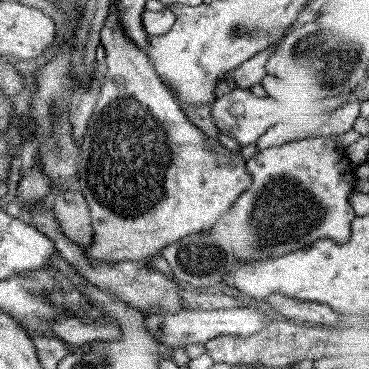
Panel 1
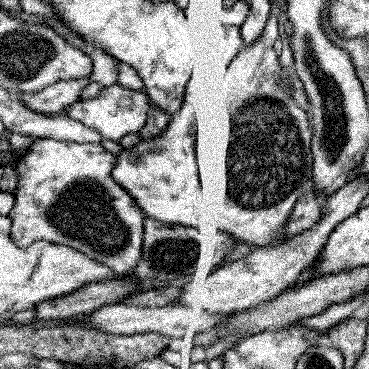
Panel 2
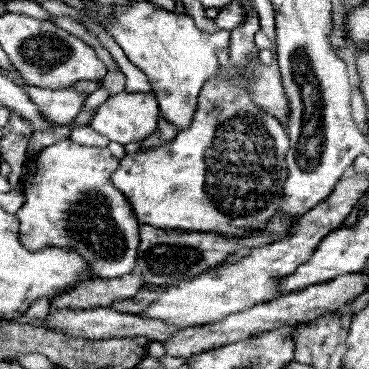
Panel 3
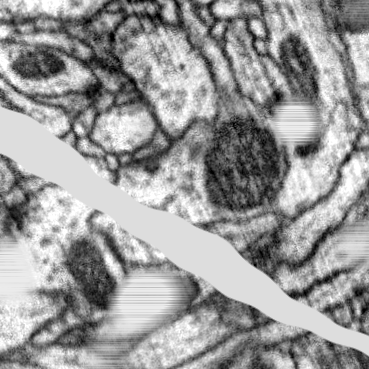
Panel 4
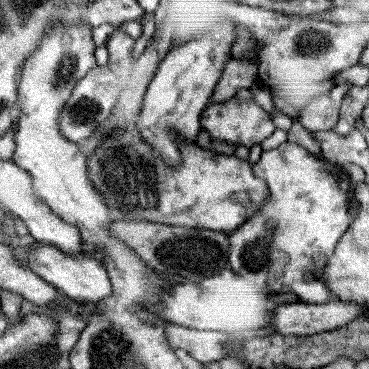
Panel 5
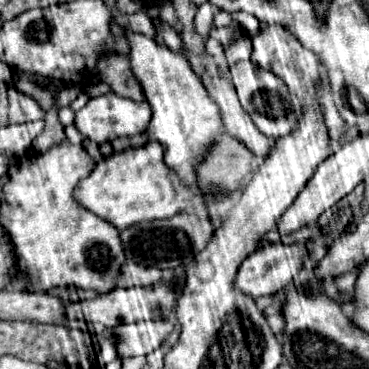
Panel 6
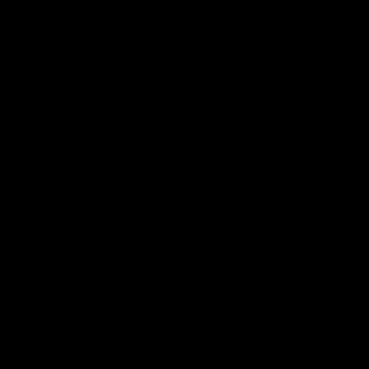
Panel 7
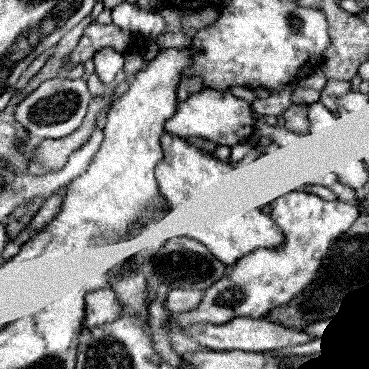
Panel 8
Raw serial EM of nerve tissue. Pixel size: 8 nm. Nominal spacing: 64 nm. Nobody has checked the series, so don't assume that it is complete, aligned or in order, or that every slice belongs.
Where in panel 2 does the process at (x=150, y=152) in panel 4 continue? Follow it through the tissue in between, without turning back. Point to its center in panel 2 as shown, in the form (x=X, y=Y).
(x=158, y=118)

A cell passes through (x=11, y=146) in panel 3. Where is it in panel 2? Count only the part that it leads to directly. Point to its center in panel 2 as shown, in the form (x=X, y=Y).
(x=9, y=183)

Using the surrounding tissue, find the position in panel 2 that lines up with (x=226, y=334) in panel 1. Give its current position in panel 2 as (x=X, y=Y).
(x=153, y=330)

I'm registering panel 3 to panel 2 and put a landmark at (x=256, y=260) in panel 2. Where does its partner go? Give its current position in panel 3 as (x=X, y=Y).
(x=239, y=268)

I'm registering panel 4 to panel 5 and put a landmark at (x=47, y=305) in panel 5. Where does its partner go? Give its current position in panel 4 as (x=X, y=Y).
(x=328, y=302)

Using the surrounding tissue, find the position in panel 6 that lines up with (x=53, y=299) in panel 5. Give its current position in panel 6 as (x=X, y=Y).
(x=296, y=290)

